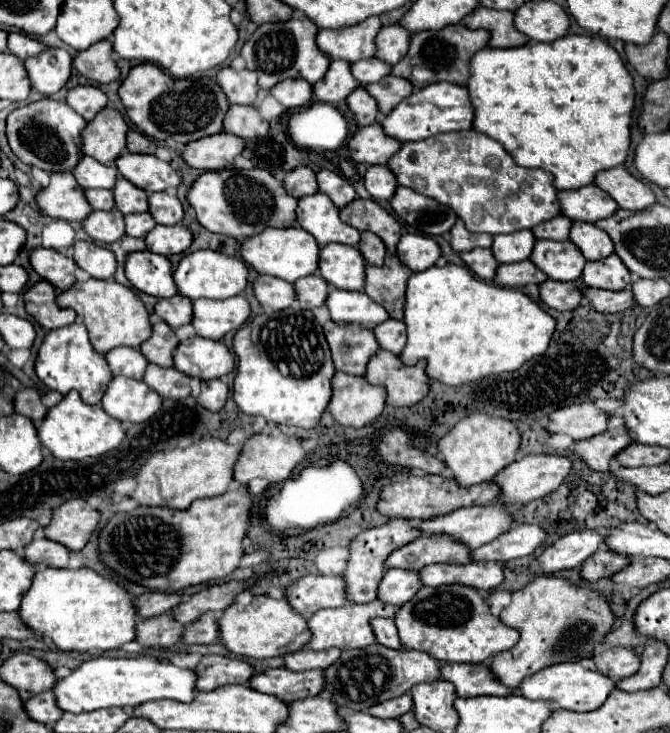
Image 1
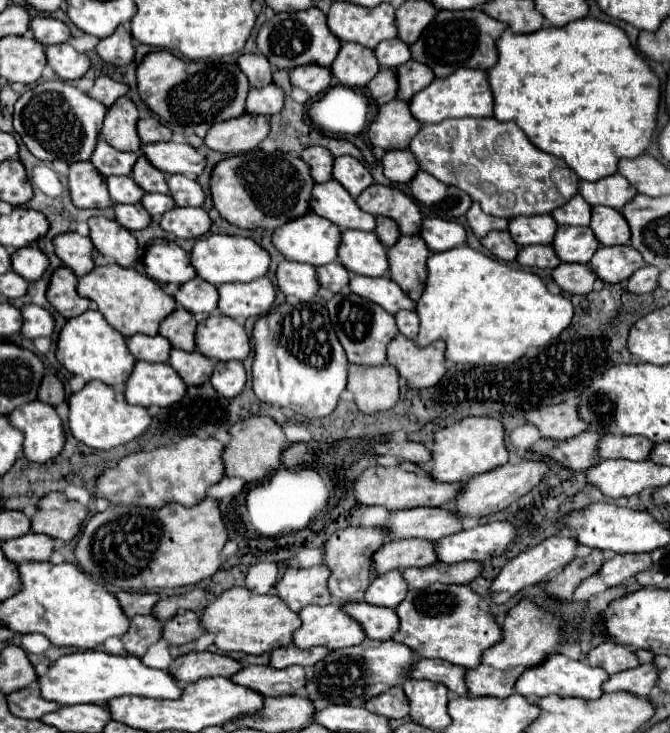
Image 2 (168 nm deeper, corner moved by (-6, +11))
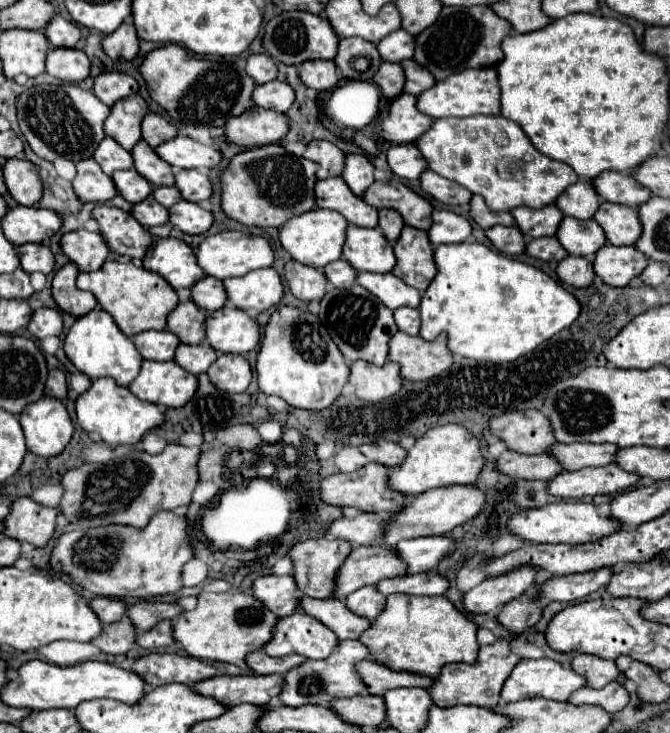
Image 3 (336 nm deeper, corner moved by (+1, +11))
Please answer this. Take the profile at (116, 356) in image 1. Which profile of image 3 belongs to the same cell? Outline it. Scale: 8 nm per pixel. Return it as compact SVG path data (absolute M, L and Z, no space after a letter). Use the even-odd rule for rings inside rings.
M147 330L147 332L139 332L133 338L133 344L143 358L167 362L167 360L173 360L173 354L175 354L175 348L179 346L179 340L169 330L161 330L161 332Z

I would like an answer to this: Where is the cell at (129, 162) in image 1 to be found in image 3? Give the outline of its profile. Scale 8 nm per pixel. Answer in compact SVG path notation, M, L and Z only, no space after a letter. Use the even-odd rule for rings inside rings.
M177 136L173 140L167 140L165 144L159 144L155 148L157 156L165 160L173 168L183 170L209 170L219 164L221 154L213 146L205 146L201 142L195 142L187 136Z

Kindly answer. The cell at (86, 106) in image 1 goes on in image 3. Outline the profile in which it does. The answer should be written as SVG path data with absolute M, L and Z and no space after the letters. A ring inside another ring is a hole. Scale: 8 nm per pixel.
M123 72L99 74L93 82L93 94L107 106L113 106L117 100L137 92L137 88L137 82Z

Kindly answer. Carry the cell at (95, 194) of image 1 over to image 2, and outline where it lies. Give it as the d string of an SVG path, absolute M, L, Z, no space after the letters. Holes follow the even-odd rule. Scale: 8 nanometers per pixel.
M110 176L108 178L108 190L114 202L122 204L134 204L140 202L142 196L146 194L134 180L132 176Z

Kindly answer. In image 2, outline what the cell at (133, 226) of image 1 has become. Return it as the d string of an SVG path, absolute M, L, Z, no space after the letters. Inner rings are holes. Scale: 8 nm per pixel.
M156 192L146 194L142 204L144 204L144 208L148 208L148 212L152 212L154 220L158 220L164 212L168 212L168 210L172 210L176 206L172 196L168 196L168 194L156 194Z

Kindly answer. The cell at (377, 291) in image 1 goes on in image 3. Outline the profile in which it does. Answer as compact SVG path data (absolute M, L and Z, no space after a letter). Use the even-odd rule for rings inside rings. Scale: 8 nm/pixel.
M405 226L393 246L393 252L397 258L393 274L419 292L425 292L437 274L427 232Z

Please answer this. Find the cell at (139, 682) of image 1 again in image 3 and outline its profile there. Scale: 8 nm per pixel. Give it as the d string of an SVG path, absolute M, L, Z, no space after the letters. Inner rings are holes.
M31 660L19 668L17 680L11 680L1 688L1 698L9 706L31 710L45 710L49 706L77 706L93 698L113 698L125 704L137 704L137 700L145 696L145 686L147 684L141 682L141 676L135 672L107 662L85 660L73 666L57 666L51 662Z

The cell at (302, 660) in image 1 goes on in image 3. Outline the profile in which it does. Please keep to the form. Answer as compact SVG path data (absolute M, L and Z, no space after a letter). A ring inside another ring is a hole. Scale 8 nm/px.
M257 650L257 652L251 652L247 656L247 666L253 668L257 674L285 674L289 672L291 668L295 668L297 664L303 664L305 658L303 656L297 656L297 654L289 654L289 656L283 656L283 658L273 658L269 654L265 654L263 650Z

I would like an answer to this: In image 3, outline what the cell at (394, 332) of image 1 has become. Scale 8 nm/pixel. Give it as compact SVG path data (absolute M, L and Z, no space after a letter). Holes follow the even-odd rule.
M397 308L395 312L395 322L397 328L409 336L417 336L419 334L419 310L417 308Z

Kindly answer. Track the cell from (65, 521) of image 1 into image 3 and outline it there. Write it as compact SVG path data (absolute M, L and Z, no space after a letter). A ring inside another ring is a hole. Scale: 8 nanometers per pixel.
M17 498L5 518L3 536L31 542L33 546L45 546L55 532L55 520L59 514L57 508L41 506L33 498Z

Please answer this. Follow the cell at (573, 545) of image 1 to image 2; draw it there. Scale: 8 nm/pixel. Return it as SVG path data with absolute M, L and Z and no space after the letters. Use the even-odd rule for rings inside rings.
M550 536L546 538L542 544L534 546L534 548L528 548L526 552L520 552L516 558L512 558L500 572L498 576L494 578L492 586L490 586L490 596L496 604L504 604L506 600L510 600L514 594L518 594L522 588L526 586L534 586L538 582L542 582L550 572L558 570L558 568L564 568L572 558L574 558L574 552L576 552L576 540L568 538L568 536Z

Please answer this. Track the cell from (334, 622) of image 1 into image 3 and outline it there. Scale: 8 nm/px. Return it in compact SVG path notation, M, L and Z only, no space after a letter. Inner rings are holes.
M295 612L277 622L271 642L265 644L265 652L269 656L301 654L305 658L321 660L331 656L337 644L337 636L333 636L325 624L305 616L305 612Z

